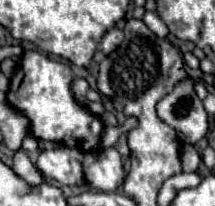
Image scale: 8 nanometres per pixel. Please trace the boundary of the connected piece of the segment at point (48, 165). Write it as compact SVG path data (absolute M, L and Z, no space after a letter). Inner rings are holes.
M55 148L43 150L37 158L37 170L59 184L85 184L83 176L83 152L77 148Z

